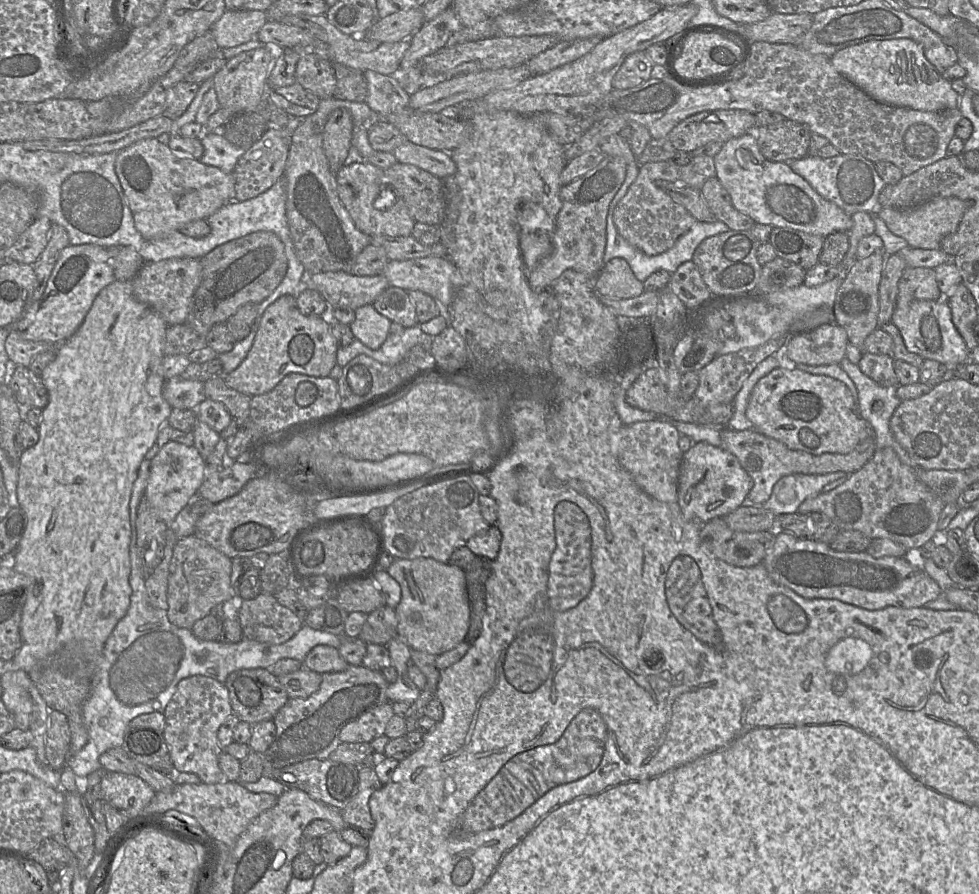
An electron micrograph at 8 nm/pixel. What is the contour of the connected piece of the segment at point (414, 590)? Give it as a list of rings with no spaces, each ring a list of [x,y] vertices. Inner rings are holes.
[[[418,557],[395,558],[386,571],[401,588],[401,599],[395,607],[396,635],[411,650],[439,655],[466,641],[469,601],[462,568],[433,558]]]

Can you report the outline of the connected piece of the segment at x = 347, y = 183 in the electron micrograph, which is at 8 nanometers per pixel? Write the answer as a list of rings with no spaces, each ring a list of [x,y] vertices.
[[[367,161],[343,165],[336,173],[339,199],[348,211],[355,226],[369,237],[411,236],[415,220],[410,215],[402,199],[393,201],[393,205],[387,210],[379,210],[374,206],[374,202],[380,191],[384,188],[387,189],[382,183],[382,171]]]

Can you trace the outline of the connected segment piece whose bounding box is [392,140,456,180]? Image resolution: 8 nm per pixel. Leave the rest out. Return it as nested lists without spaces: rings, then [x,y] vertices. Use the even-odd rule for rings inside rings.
[[[409,140],[397,147],[392,154],[397,162],[414,165],[441,180],[456,172],[450,153],[420,146]]]

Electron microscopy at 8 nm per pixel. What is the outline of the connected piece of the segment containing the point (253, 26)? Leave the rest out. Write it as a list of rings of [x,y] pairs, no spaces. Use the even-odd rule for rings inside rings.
[[[226,10],[215,22],[212,32],[219,49],[239,46],[256,38],[267,21],[267,15],[259,10]]]

